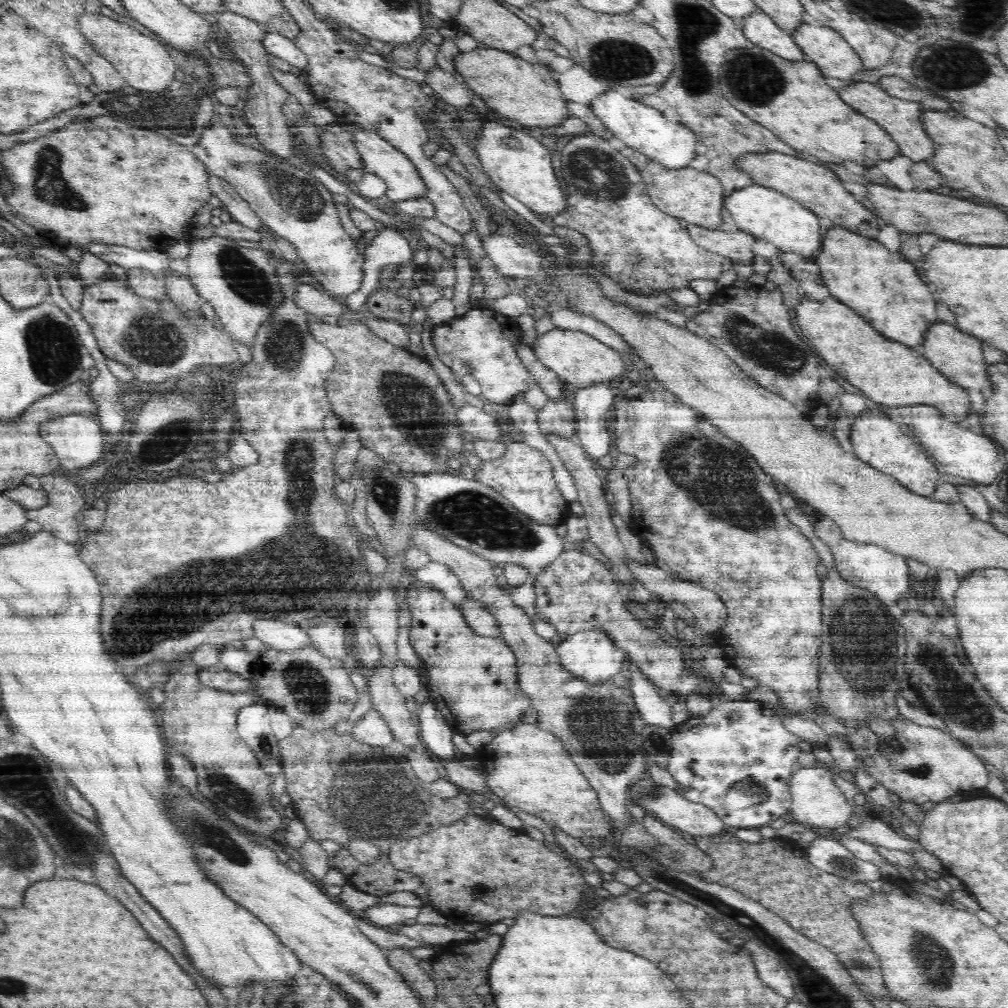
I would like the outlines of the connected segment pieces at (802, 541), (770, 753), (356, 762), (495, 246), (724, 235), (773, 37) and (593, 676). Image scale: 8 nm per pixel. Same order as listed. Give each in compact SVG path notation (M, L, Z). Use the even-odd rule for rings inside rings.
M658 388L658 390L646 391L639 397L624 398L618 402L612 412L614 420L615 444L613 454L629 454L635 456L637 461L624 470L624 479L628 481L629 495L631 500L631 523L630 529L634 535L641 538L654 553L660 564L667 569L672 576L681 581L690 581L700 584L708 590L716 590L720 600L725 602L727 608L727 622L720 629L721 638L719 645L727 656L730 666L734 666L741 673L759 681L762 686L776 694L779 700L779 709L788 716L801 716L813 718L815 714L823 712L819 693L819 656L822 646L822 620L820 620L820 576L818 576L818 564L820 557L808 538L793 525L784 513L780 505L781 487L778 483L765 474L756 460L740 448L734 440L730 440L717 426L714 426L704 416L686 404L682 404L672 392Z
M754 700L728 701L714 703L708 714L690 717L677 724L671 732L671 755L666 766L674 780L689 790L676 788L680 796L710 808L728 827L755 829L765 825L778 824L784 814L790 812L792 797L790 778L796 771L796 760L802 750L798 747L801 738L792 734L782 718L776 716L770 706L762 706Z
M294 724L292 732L289 733L287 739L284 739L279 743L279 751L281 752L280 760L282 761L282 768L284 771L284 792L290 796L292 812L296 813L296 820L304 822L306 830L308 831L309 839L316 840L320 842L322 840L332 840L333 842L339 843L344 848L347 847L348 842L352 839L364 840L374 842L375 846L381 848L381 858L372 862L372 864L362 864L358 862L352 855L348 854L348 866L336 866L345 877L348 884L360 890L362 893L373 894L374 896L386 896L386 894L394 892L416 892L417 886L419 885L419 879L417 876L410 875L409 872L405 870L402 871L397 869L394 864L392 864L389 856L389 850L394 846L395 842L399 840L410 840L413 837L420 837L426 833L433 832L434 829L440 828L440 826L448 826L449 824L454 824L456 821L460 821L464 816L473 814L472 805L462 796L454 797L438 797L429 790L428 785L421 781L416 773L412 770L408 759L402 750L396 744L391 745L391 747L378 747L372 746L371 744L364 744L358 740L355 740L351 732L340 732L340 728L316 728L306 730L302 725Z
M495 233L480 238L487 256L492 259L498 271L512 278L526 278L535 283L540 274L540 259L536 252L518 244L511 237Z
M688 224L688 232L692 240L710 252L720 253L737 264L751 264L754 262L754 246L756 238L744 231L730 233L718 230L708 230L695 224Z
M759 10L742 20L743 34L752 45L765 48L786 60L806 60L807 56L795 40L792 40L791 33L780 28L768 14Z
M602 627L569 633L565 640L557 641L557 654L564 670L570 671L574 676L590 684L610 680L614 674L625 672L627 666L626 652L615 644L610 633Z

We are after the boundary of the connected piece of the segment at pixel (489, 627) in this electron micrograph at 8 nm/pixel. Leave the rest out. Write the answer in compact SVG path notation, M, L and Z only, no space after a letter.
M467 596L465 601L457 604L457 607L465 613L468 626L471 626L474 632L485 637L497 639L502 637L498 622L488 608L484 608L484 603L476 602L476 600Z

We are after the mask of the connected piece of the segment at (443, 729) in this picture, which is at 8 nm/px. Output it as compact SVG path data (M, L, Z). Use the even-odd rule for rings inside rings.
M430 696L418 708L418 717L421 742L430 750L430 754L438 760L438 763L457 760L460 753L452 743L454 732Z

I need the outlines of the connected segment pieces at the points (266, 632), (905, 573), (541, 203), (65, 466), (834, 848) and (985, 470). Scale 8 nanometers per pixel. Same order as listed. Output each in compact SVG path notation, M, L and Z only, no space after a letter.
M274 620L254 622L255 637L264 642L269 648L279 649L280 652L293 651L302 645L312 645L307 630L294 624L282 624Z
M823 516L813 527L818 538L829 546L835 559L835 566L844 580L858 585L860 589L868 589L887 606L909 594L912 576L905 557L888 552L878 544L848 540L843 536L841 528L830 517Z
M488 122L474 147L478 150L484 171L499 190L514 196L541 217L552 218L564 209L564 192L560 191L560 184L556 182L553 159L536 138L514 127Z
M70 413L44 422L39 430L42 438L55 450L62 471L85 469L102 458L104 436L95 416Z
M816 838L804 850L808 860L821 871L839 874L840 879L862 885L880 880L881 873L875 864L860 860L842 844L830 838Z
M930 404L912 405L910 412L916 442L928 450L927 456L932 456L944 466L941 472L974 480L978 484L992 484L998 478L995 466L998 460L998 448L990 437L974 433L970 429L962 429L958 421L948 420L938 408Z

